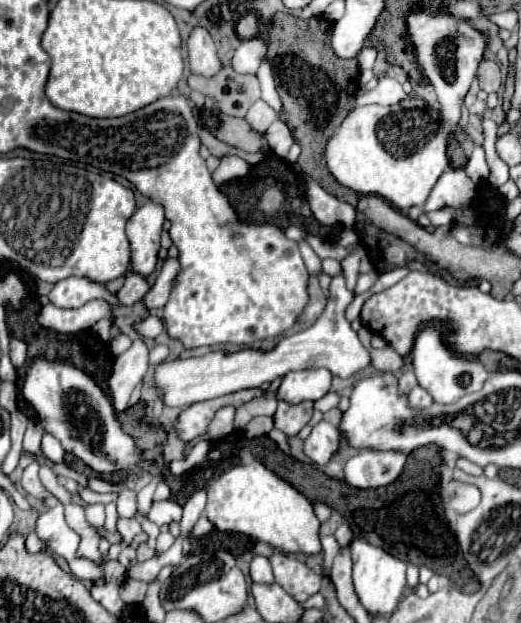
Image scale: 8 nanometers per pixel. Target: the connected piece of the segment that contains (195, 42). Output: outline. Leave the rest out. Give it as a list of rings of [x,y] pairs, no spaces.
[[[197,27],[189,41],[189,65],[191,65],[191,73],[201,75],[201,77],[213,77],[217,75],[225,65],[221,63],[221,59],[217,57],[217,49],[213,39],[209,37],[209,33],[201,27]]]

